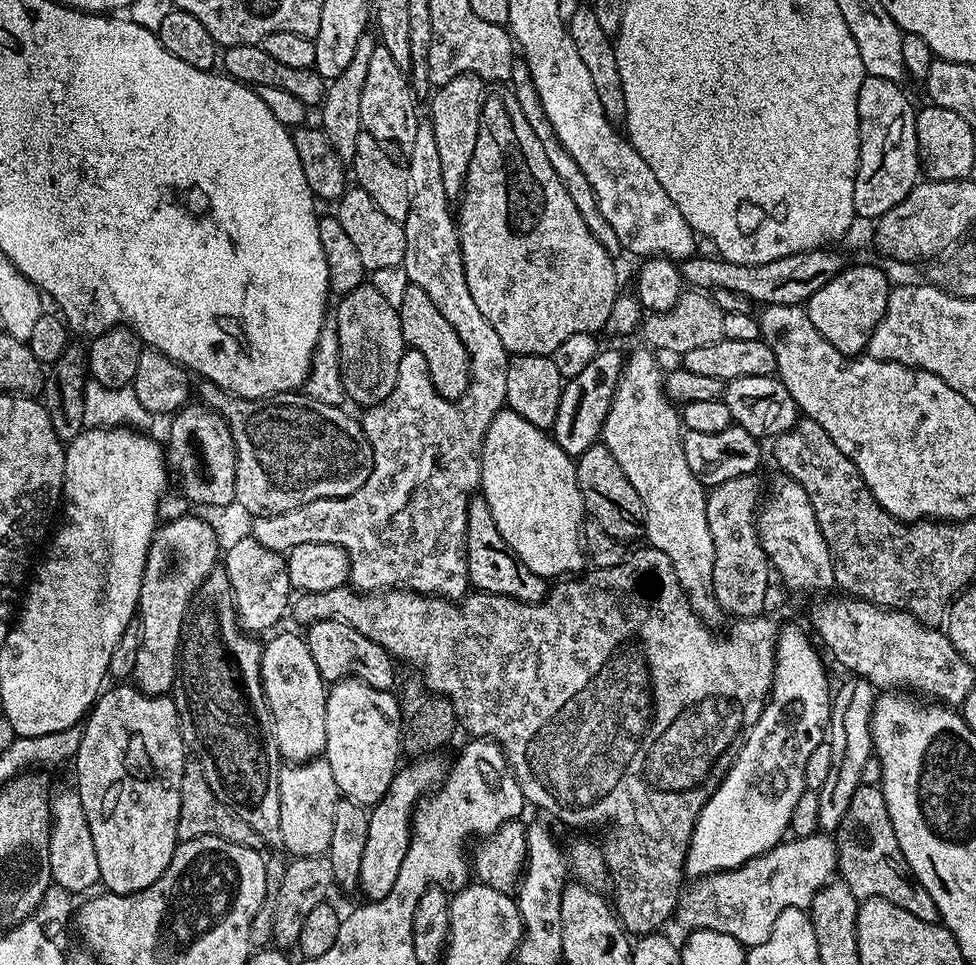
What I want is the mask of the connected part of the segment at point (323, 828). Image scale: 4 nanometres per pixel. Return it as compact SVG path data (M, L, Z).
M317 758L299 766L288 766L284 773L279 773L278 779L282 810L279 843L283 851L292 858L325 855L334 834L336 803L342 799L327 759Z

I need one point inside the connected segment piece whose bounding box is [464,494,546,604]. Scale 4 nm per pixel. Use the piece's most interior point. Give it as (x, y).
(493, 567)

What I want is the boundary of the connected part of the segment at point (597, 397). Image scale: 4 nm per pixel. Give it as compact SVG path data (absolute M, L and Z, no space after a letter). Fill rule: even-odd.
M597 351L596 357L582 370L582 374L571 377L563 385L560 394L560 405L554 425L556 444L567 456L578 458L601 439L604 419L612 405L612 396L616 393L616 385L620 383L622 356L616 352Z

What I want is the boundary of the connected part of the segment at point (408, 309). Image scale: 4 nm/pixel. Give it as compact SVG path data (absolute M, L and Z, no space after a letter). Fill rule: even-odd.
M408 283L406 294L402 297L402 306L398 311L404 343L409 348L419 350L426 358L432 383L436 385L437 389L448 390L444 388L466 387L468 376L460 371L468 363L470 364L469 357L458 351L458 345L460 344L458 334L454 330L454 326L450 326L450 322L446 322L446 318L438 310L438 306L434 306L430 294L426 294L426 290L422 290L422 286ZM456 348L458 353L456 353Z

